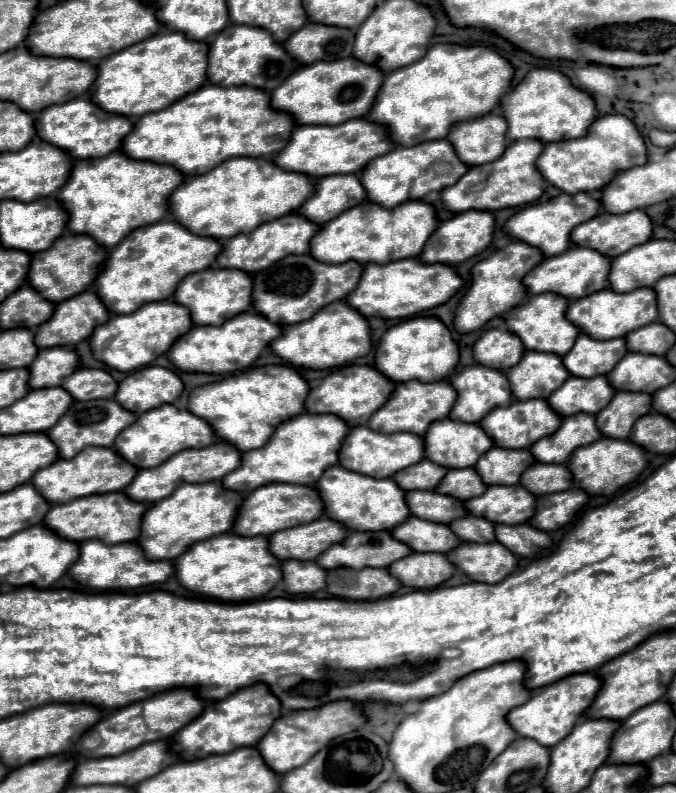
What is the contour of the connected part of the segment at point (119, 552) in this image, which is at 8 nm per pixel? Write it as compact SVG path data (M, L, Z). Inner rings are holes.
M86 540L80 544L80 558L72 564L70 574L76 582L96 590L136 590L140 586L162 584L174 576L174 564L170 560L150 560L144 556L140 544L122 542L106 544L102 540Z

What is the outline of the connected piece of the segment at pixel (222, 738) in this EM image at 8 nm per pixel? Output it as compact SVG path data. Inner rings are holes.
M254 684L242 692L236 692L234 696L228 696L226 700L208 702L202 716L186 724L186 728L182 728L182 732L178 732L172 740L178 740L178 752L184 760L196 760L210 754L226 754L234 748L256 746L280 714L282 702L270 692L270 688L266 684Z

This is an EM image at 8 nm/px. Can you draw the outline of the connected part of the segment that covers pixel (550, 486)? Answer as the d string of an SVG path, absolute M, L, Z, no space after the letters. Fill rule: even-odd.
M534 464L534 468L528 468L522 474L520 484L528 488L534 496L542 494L554 494L564 492L574 486L572 472L564 464Z

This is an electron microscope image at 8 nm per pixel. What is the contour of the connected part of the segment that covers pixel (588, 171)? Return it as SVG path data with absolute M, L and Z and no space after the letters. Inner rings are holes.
M610 114L610 116L598 116L586 138L546 144L536 166L542 172L544 180L558 186L566 194L576 194L576 192L602 190L606 188L606 184L610 184L610 180L614 180L618 172L642 166L646 162L648 162L646 144L636 124L628 116Z

